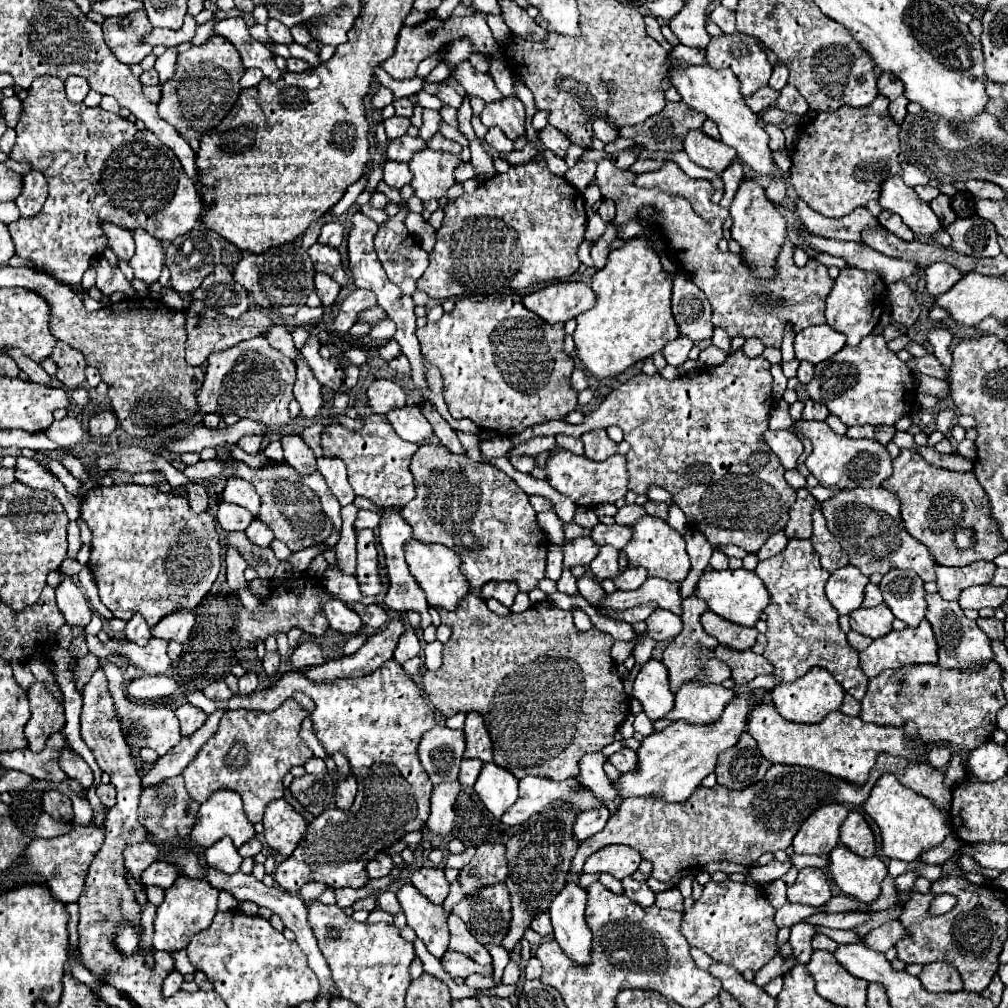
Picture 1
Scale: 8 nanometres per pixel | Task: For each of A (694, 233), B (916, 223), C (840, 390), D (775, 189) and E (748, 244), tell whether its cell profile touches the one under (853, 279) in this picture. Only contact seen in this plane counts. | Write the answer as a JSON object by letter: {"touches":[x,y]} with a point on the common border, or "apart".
{"A":{"touches":[825,302]},"B":"apart","C":{"touches":[859,341]},"D":"apart","E":"apart"}

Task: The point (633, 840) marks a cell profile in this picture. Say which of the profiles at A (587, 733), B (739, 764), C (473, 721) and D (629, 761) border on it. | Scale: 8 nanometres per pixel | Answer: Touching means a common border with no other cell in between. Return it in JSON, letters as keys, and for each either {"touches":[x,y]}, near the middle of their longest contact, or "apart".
{"A":"apart","B":{"touches":[747,785]},"C":"apart","D":"apart"}

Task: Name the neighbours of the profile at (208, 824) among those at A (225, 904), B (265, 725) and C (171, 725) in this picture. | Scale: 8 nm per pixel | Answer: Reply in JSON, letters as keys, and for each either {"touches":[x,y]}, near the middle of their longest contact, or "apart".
{"A":"apart","B":{"touches":[223,789]},"C":"apart"}

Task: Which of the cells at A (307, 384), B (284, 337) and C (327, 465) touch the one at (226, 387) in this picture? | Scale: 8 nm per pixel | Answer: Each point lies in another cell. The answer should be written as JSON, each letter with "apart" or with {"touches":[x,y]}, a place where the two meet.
{"A":{"touches":[295,380]},"B":{"touches":[278,349]},"C":"apart"}

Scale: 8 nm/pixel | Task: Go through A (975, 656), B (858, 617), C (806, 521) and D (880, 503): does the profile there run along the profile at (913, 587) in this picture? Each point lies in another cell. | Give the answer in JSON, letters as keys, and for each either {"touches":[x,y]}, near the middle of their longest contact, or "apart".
{"A":{"touches":[925,605]},"B":{"touches":[890,609]},"C":"apart","D":{"touches":[908,569]}}

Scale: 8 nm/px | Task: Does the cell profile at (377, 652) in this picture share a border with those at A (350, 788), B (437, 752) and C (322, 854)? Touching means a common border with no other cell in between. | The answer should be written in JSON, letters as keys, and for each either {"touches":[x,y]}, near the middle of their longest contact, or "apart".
{"A":"apart","B":"apart","C":{"touches":[343,677]}}

